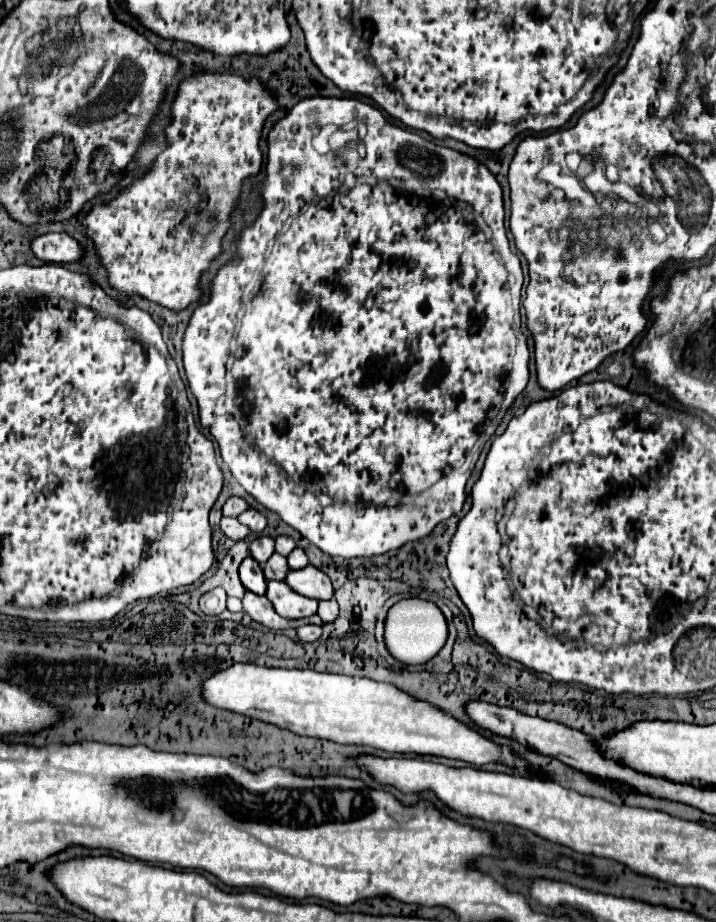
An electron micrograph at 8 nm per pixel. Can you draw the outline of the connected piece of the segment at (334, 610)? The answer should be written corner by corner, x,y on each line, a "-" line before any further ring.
331,598
331,600
321,600
317,614
321,616
323,622
333,622
333,620
337,618
337,614
339,614
339,604
337,604
337,600
335,600
335,598

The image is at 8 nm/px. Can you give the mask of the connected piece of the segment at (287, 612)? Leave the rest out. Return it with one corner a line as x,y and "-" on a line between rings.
271,580
267,584
267,598
275,606
277,614
285,618
305,618
317,612
317,600
297,594
285,582

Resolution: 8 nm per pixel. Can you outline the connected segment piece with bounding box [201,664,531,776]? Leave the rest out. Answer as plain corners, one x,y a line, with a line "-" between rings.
233,664
203,680
201,698
215,708
275,724
301,736
325,738
339,744
371,746
391,754
415,752
457,758
473,766
503,762
509,768
515,768
521,776
531,776
527,772
527,762
519,760
509,748
501,748
485,740
479,732
461,724
453,716
447,716
443,710
415,700
395,686
373,682
369,678

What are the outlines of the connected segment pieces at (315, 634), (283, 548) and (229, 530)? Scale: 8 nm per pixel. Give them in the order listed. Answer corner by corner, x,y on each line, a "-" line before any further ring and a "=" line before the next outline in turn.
313,624
301,626
297,628
297,636
301,642
315,642
321,636
321,626
313,626
=
277,536
275,538
275,552
281,556
289,556
289,552
295,548
295,540
289,536
=
227,516
221,518
221,530
231,540
243,540
251,534
251,530
245,528
237,518
227,518

